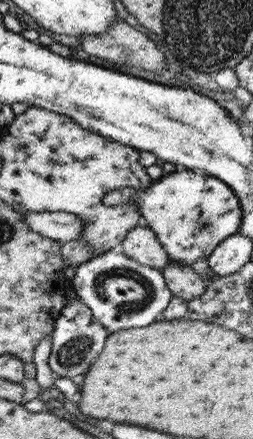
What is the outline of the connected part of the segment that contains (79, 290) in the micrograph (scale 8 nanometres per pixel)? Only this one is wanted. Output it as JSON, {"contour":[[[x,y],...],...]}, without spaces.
{"contour":[[[119,249],[106,251],[78,265],[73,272],[69,289],[110,333],[126,328],[140,328],[154,322],[173,295],[159,269],[137,263]]]}

